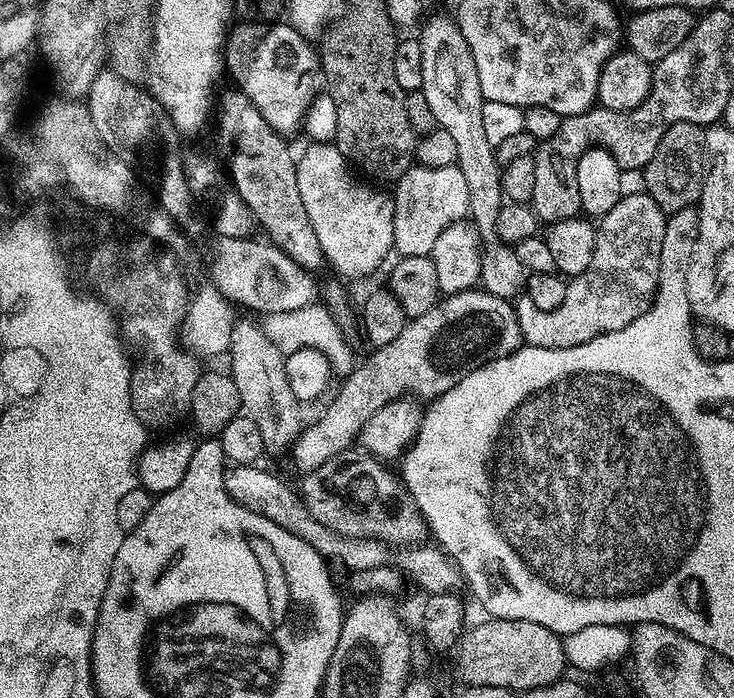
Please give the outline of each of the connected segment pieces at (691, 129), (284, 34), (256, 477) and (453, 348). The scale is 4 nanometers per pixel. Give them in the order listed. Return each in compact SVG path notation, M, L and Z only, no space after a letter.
M674 122L666 134L662 134L662 142L658 142L658 150L654 150L654 158L642 171L644 173L644 191L664 213L671 214L691 208L700 199L702 182L704 181L704 147L705 129L694 122Z
M247 22L237 23L229 35L226 45L226 62L229 71L236 79L235 87L244 91L246 98L260 111L262 118L270 122L270 126L281 134L288 134L291 128L298 129L307 118L317 96L321 95L320 85L324 84L324 71L318 66L320 54L317 45L311 44L309 37L288 22Z
M245 462L229 467L225 471L224 488L230 494L230 498L234 498L234 502L246 506L246 510L254 514L270 518L270 522L282 526L282 530L290 530L290 534L314 546L314 550L318 550L320 556L325 558L334 556L341 560L348 567L349 573L371 570L386 564L385 549L376 540L346 539L345 536L339 536L338 533L330 531L326 526L322 526L322 522L318 522L318 518L314 518L312 511L304 505L301 493L297 489L295 492L286 481L279 480L274 473L256 467L260 466Z
M485 290L445 295L426 314L411 317L394 342L371 351L363 363L357 363L353 372L339 381L340 389L328 409L296 440L297 466L307 474L322 462L348 452L357 443L370 414L382 410L390 401L405 399L409 394L421 401L435 401L474 370L517 352L521 346L520 322L511 299L495 297Z

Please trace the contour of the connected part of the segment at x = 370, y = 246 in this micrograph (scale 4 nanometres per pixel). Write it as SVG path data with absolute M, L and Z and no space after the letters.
M312 142L308 146L304 153L299 153L296 162L298 194L302 194L306 214L310 214L314 234L318 234L322 254L330 268L341 272L336 273L341 277L349 276L352 280L360 280L363 276L378 271L388 252L393 251L392 196L380 189L383 187L373 186L367 179L357 175L353 165L338 151L335 143Z

